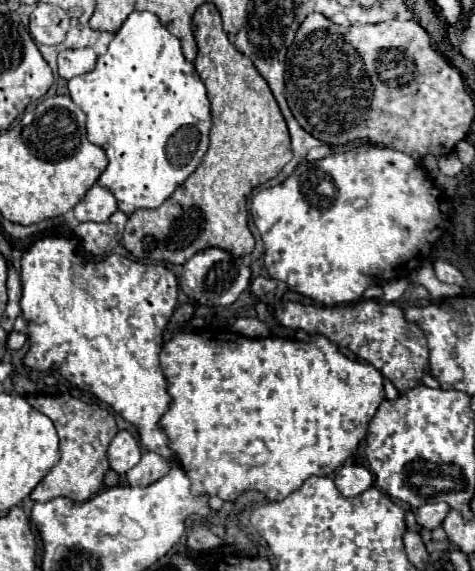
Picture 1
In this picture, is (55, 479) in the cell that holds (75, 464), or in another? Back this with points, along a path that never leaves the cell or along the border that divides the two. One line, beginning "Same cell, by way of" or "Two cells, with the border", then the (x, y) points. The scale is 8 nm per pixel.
Same cell, by way of (71, 486)

